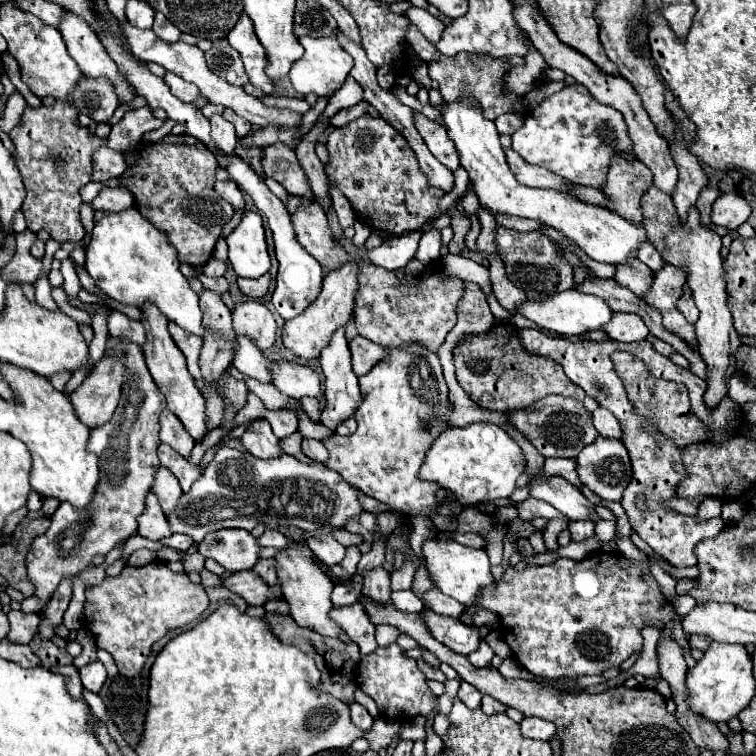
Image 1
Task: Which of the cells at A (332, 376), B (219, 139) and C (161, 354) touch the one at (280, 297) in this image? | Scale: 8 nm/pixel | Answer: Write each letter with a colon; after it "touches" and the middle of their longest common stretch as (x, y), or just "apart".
A: apart
B: touches (222, 151)
C: apart

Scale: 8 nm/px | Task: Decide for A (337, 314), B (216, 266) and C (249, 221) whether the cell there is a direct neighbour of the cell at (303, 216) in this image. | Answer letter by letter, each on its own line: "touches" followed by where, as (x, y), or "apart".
A: touches (340, 266)
B: apart
C: apart

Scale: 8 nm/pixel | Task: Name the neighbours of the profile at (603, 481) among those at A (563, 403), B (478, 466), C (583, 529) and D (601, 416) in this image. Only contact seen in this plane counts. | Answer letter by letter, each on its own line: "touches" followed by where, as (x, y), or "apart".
A: touches (587, 445)
B: apart
C: apart
D: touches (610, 437)

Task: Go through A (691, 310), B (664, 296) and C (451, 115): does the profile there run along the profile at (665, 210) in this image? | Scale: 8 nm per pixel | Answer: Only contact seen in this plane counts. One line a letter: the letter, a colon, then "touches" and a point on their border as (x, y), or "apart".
A: touches (696, 307)
B: touches (679, 267)
C: touches (646, 231)

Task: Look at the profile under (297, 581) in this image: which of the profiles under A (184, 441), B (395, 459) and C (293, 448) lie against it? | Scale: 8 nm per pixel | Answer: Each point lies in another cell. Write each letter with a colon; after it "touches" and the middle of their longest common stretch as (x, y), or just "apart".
A: apart
B: apart
C: apart

